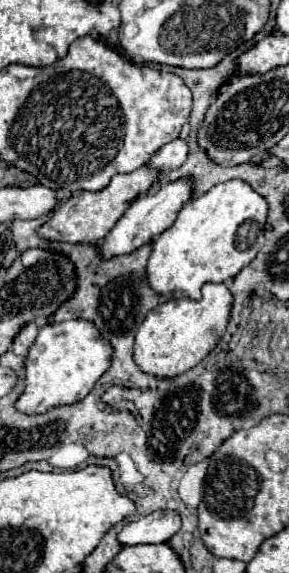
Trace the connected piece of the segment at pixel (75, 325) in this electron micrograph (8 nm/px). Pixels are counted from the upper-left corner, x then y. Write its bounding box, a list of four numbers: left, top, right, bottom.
[16,320,110,416]

